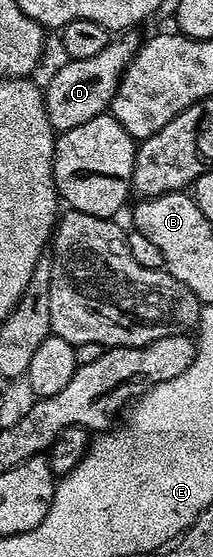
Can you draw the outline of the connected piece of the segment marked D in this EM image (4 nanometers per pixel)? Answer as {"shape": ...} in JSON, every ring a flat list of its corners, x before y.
{"shape":[[127,31,116,36,107,46,105,51,93,55,90,59,64,60,64,65,48,79,45,84,43,102,49,115,49,123,56,134,69,131,69,127,77,127,88,119,108,112,111,100,123,78,123,72,135,58,141,44,138,32]]}

